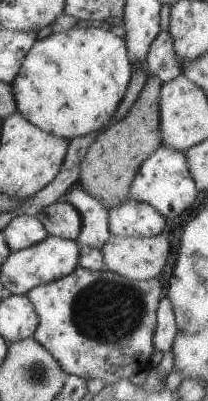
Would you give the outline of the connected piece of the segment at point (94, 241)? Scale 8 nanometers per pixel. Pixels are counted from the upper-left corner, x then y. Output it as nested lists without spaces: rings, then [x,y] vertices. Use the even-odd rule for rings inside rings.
[[[74,185],[62,196],[62,200],[72,204],[82,216],[82,227],[75,242],[80,247],[89,246],[102,250],[103,244],[111,236],[109,211],[97,198],[86,193],[79,185]]]

